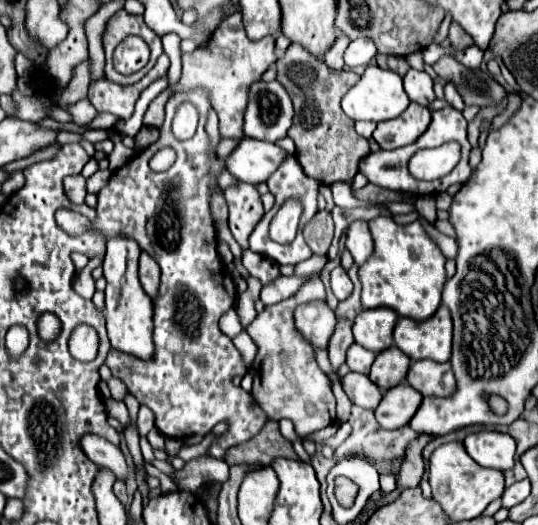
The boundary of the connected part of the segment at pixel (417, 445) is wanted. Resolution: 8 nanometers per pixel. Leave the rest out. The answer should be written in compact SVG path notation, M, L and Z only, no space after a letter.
M418 434L410 444L408 444L408 456L404 458L404 464L400 468L400 474L398 474L398 488L386 496L382 496L380 500L380 506L388 504L390 500L394 500L404 488L414 488L420 484L422 480L422 474L424 474L424 458L422 458L422 450L424 446L434 440L434 436L430 434Z

